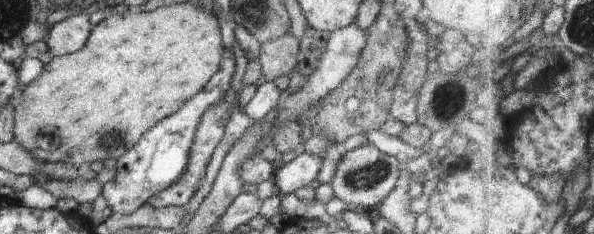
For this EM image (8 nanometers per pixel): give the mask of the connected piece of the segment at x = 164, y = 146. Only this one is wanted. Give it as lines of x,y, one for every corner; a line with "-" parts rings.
225,48
218,72
188,102
185,102
178,112
162,119
145,132
133,147
125,150
124,154
117,158
116,177
104,183
101,191
112,209
112,214
131,215
138,208
150,203
152,196
166,190
180,179
188,165
189,150
202,115
212,104
222,100
234,73
235,58

